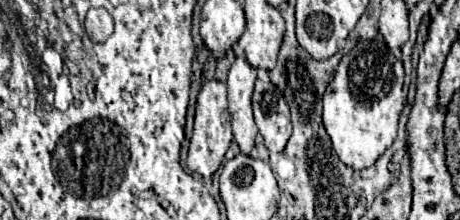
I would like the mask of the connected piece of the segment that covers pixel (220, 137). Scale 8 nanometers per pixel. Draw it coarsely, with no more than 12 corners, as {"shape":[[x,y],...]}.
{"shape":[[227,86],[197,98],[187,168],[211,178],[233,142]]}

